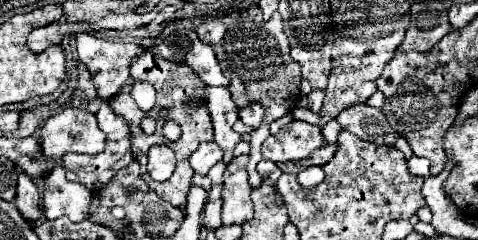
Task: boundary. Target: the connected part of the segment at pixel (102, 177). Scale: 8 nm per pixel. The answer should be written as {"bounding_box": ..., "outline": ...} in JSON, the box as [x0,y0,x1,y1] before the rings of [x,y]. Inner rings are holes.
{"bounding_box":[60,100,134,192],"outline":[[[102,100],[102,106],[100,110],[96,112],[96,118],[98,118],[98,126],[102,132],[106,132],[106,146],[104,146],[104,152],[96,155],[88,154],[67,154],[60,164],[66,170],[66,178],[70,181],[80,182],[84,184],[88,190],[96,192],[100,190],[120,168],[126,168],[132,160],[134,160],[134,154],[132,154],[132,134],[130,134],[130,126],[124,118],[120,118],[118,114],[114,114],[114,110],[110,108],[108,100]]]}

